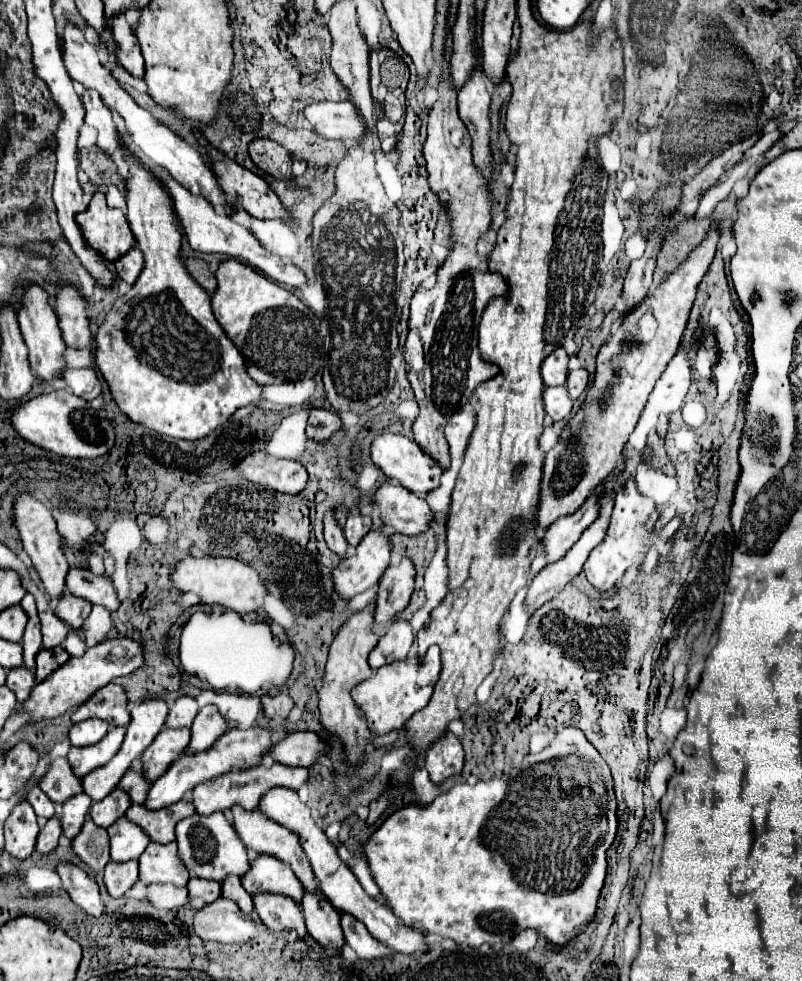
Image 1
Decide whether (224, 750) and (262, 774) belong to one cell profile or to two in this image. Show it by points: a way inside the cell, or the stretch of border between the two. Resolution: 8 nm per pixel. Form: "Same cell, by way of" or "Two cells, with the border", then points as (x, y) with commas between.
Two cells, with the border (190, 794), (199, 783), (217, 778), (219, 775), (224, 775), (229, 771), (250, 769), (264, 762)

